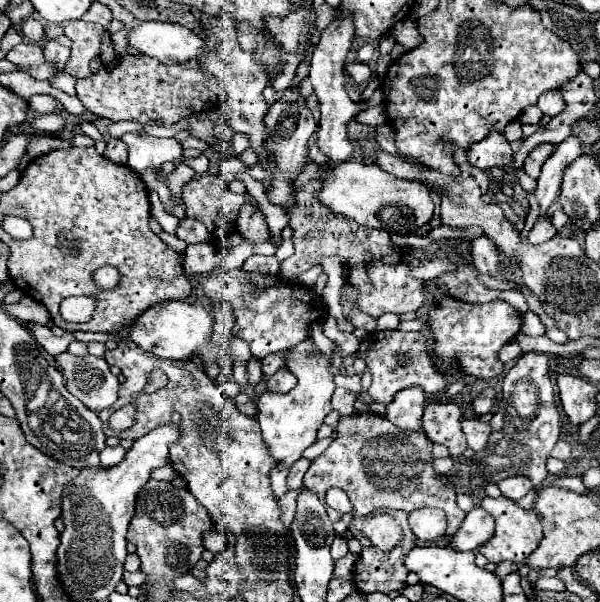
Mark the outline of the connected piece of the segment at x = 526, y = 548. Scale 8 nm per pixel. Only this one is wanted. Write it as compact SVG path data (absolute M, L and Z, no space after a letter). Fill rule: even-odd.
M484 497L480 503L494 519L496 519L496 535L484 543L478 551L490 561L490 563L500 563L500 561L512 561L512 563L524 563L528 555L538 547L542 539L542 525L540 517L532 509L522 509L516 505L516 501L510 501L506 497Z

